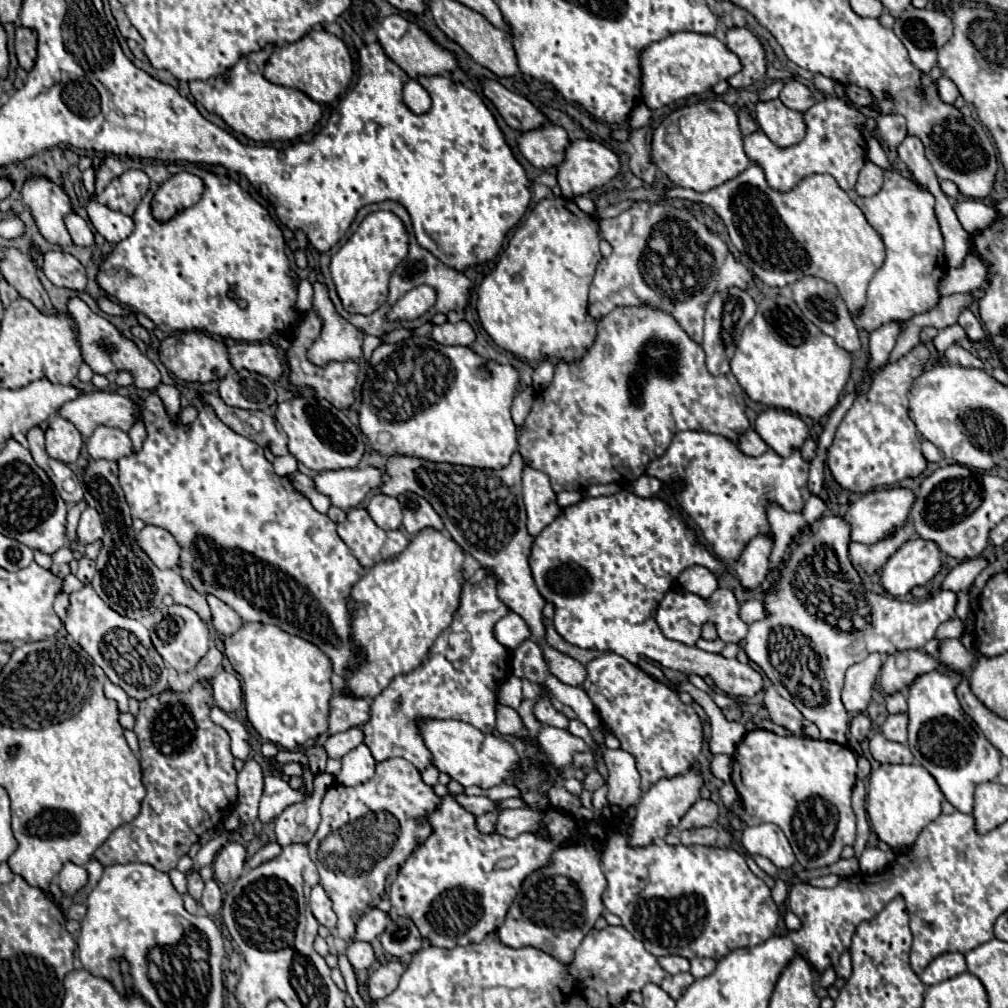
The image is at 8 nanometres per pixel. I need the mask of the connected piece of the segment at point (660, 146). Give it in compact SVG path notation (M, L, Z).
M707 100L673 110L653 132L649 158L675 186L693 188L695 192L721 186L749 166L743 150L743 134L737 126L737 112L721 100Z

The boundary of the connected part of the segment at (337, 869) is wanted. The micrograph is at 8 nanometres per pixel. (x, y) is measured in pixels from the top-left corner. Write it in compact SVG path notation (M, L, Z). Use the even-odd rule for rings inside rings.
M403 758L379 762L375 776L365 784L349 788L335 782L327 788L321 802L321 824L307 846L311 860L319 868L321 886L339 918L337 936L341 940L351 938L359 916L387 896L399 866L415 844L431 834L429 826L417 822L417 816L433 812L439 800L433 788L421 780L419 770Z

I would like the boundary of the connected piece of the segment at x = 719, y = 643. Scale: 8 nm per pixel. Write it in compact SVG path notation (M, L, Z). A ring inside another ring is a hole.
M699 638L699 640L697 640L697 646L699 646L701 650L705 650L705 652L715 652L715 654L719 654L719 652L725 648L725 642L723 642L721 638L715 638L715 640L703 640L703 638Z

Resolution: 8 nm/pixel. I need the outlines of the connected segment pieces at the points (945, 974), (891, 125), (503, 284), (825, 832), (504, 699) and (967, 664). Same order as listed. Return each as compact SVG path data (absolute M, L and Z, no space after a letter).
M947 952L941 954L939 958L935 958L925 972L921 974L923 984L931 986L931 984L939 984L943 980L949 980L953 976L959 976L967 972L967 964L965 964L965 956L961 952Z
M881 114L877 118L877 128L879 128L879 134L883 138L883 144L889 148L889 150L895 150L907 136L907 128L905 128L905 118L903 116L897 116L897 114Z
M541 200L525 216L521 226L517 226L509 246L501 252L495 270L487 274L479 286L477 314L493 342L525 360L541 360L541 356L549 360L581 358L585 346L595 340L595 322L587 314L587 294L597 270L597 258L601 260L599 240L597 220L589 214L585 216L571 200Z
M751 730L739 742L733 754L733 774L731 782L743 802L743 816L741 820L747 826L757 826L763 822L777 824L797 858L797 862L805 870L817 870L835 864L841 858L841 850L847 844L855 842L855 814L851 810L851 790L855 786L855 772L857 772L857 754L837 742L827 740L801 740L795 736L777 736L767 730Z
M509 676L499 684L499 692L497 698L501 704L511 706L511 708L519 708L523 694L521 694L521 680L517 676Z
M941 640L939 658L957 672L965 672L977 662L977 654L973 650L967 650L961 640Z

